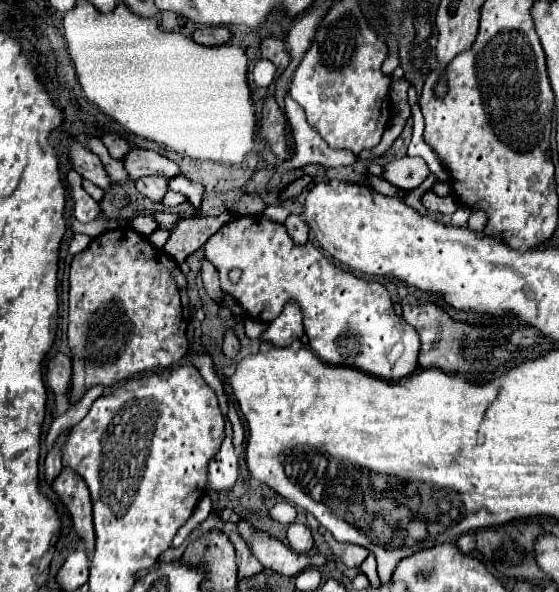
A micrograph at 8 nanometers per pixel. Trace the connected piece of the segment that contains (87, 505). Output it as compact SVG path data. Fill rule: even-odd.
M63 468L55 478L53 490L61 496L63 504L67 506L77 534L83 538L87 552L91 554L95 548L95 532L93 532L93 514L91 514L91 496L87 484L75 470Z

